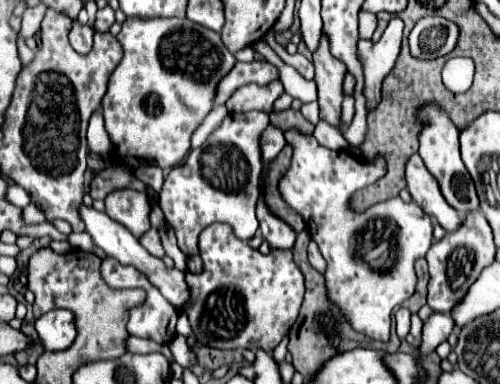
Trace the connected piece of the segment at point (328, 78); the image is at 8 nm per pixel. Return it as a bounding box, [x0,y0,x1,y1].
[312,33,346,127]

